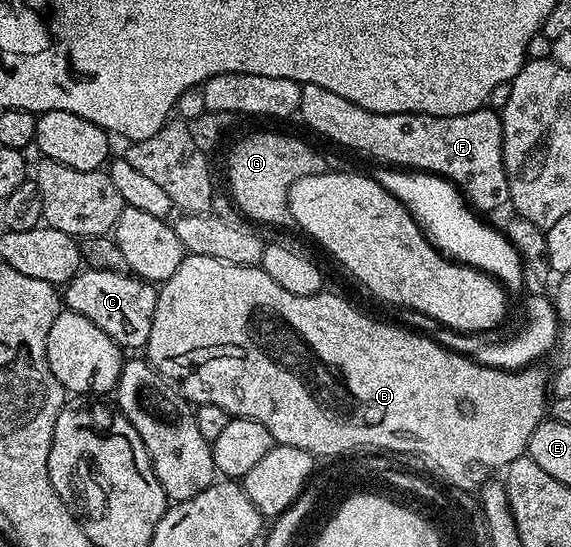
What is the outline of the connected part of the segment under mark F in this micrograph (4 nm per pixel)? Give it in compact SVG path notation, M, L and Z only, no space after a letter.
M304 84L300 94L298 116L312 131L319 132L324 139L331 140L342 148L351 148L354 152L367 152L372 159L383 160L380 162L386 166L428 172L450 181L465 196L470 208L478 214L494 212L510 199L502 153L502 117L490 106L455 116L429 116L419 112L380 114L356 106L356 102L348 102L348 98L340 98L340 94L324 90L324 86Z

